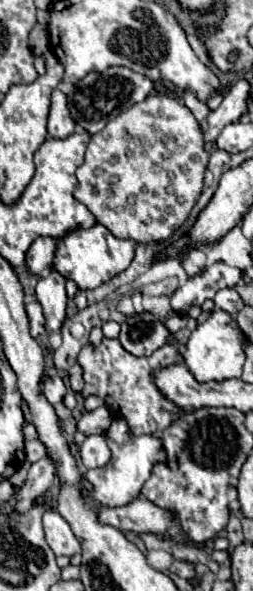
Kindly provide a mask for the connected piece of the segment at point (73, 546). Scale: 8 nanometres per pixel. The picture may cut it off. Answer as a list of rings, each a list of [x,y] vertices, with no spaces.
[[[47,511],[43,515],[43,531],[49,547],[55,555],[67,555],[73,557],[81,551],[79,539],[73,535],[69,523],[55,511]]]

